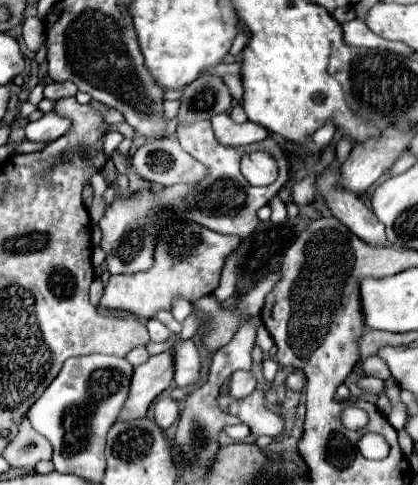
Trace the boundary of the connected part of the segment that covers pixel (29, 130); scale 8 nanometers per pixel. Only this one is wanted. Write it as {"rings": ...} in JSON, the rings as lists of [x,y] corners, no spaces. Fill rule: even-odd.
{"rings":[[[45,113],[41,119],[37,121],[31,121],[27,127],[25,127],[25,133],[27,133],[27,139],[29,141],[35,141],[35,143],[51,143],[55,139],[59,139],[61,135],[65,135],[69,129],[69,119],[65,117],[59,117],[57,113]]]}

